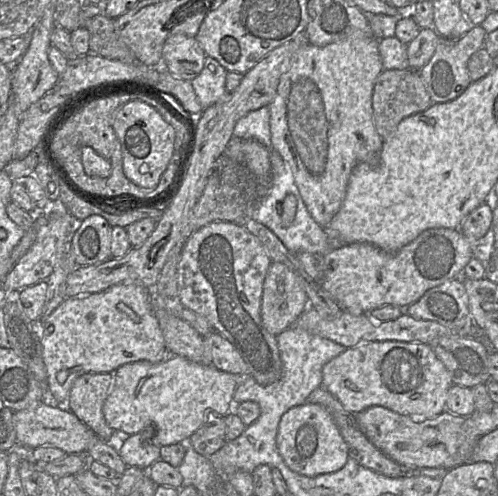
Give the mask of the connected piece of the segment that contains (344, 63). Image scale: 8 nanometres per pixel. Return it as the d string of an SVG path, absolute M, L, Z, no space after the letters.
M373 35L365 37L349 37L325 46L306 44L293 56L289 70L284 73L279 81L277 93L274 100L269 104L270 129L272 148L277 151L284 161L289 165L295 183L300 191L301 197L306 204L313 219L323 228L326 228L332 218L337 214L346 196L350 175L359 163L366 162L377 165L380 162L381 151L384 140L378 134L373 117L372 96L377 77L383 71L382 58L379 52L379 39Z

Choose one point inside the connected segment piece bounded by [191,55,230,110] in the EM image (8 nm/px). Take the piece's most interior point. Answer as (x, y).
(209, 86)

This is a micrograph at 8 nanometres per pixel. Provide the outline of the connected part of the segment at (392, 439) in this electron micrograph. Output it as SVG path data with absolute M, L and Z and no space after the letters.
M372 406L355 414L355 420L366 438L382 453L408 471L422 468L453 469L470 461L480 437L468 436L463 429L466 417L443 411L440 415L415 423L407 415L381 406Z

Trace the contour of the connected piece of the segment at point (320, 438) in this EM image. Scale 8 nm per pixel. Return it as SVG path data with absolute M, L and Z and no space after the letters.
M305 403L283 414L276 444L287 466L296 473L314 477L342 469L349 459L348 447L327 410L314 403Z

